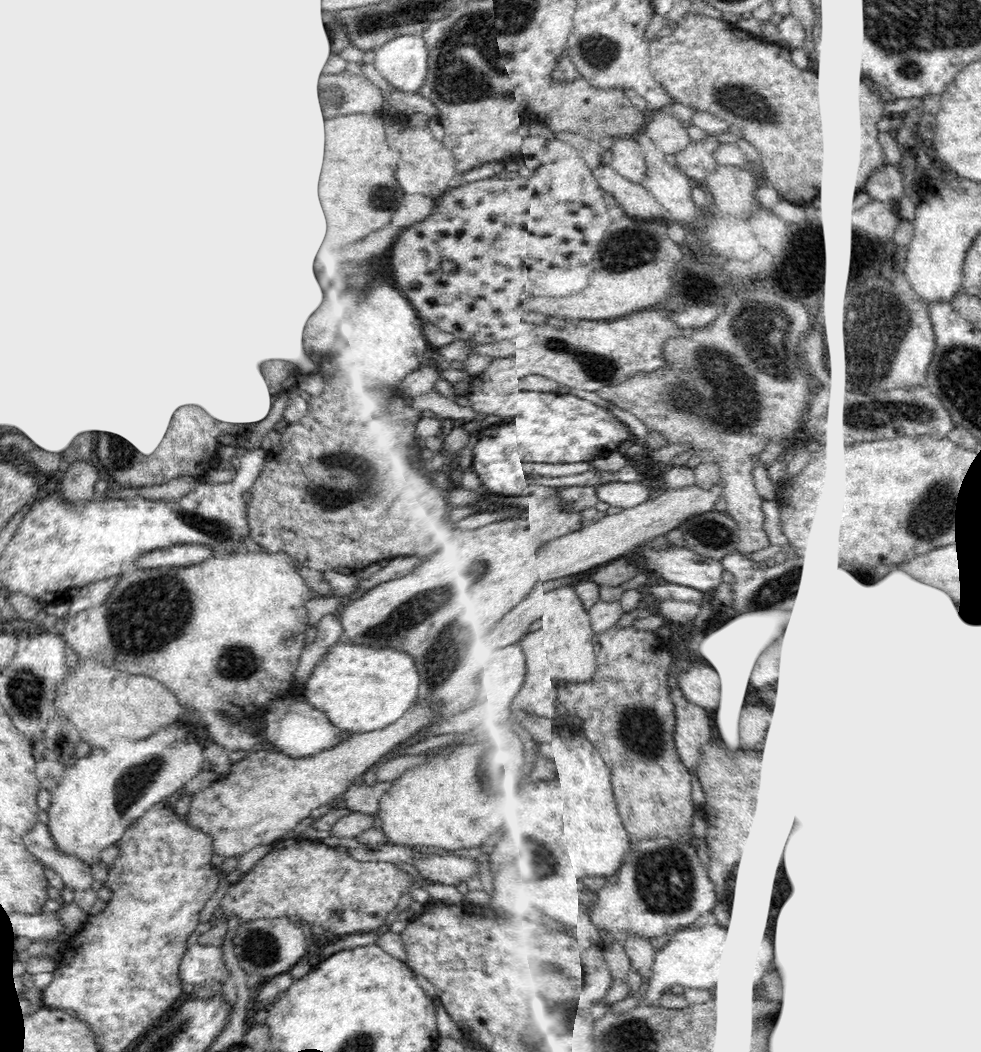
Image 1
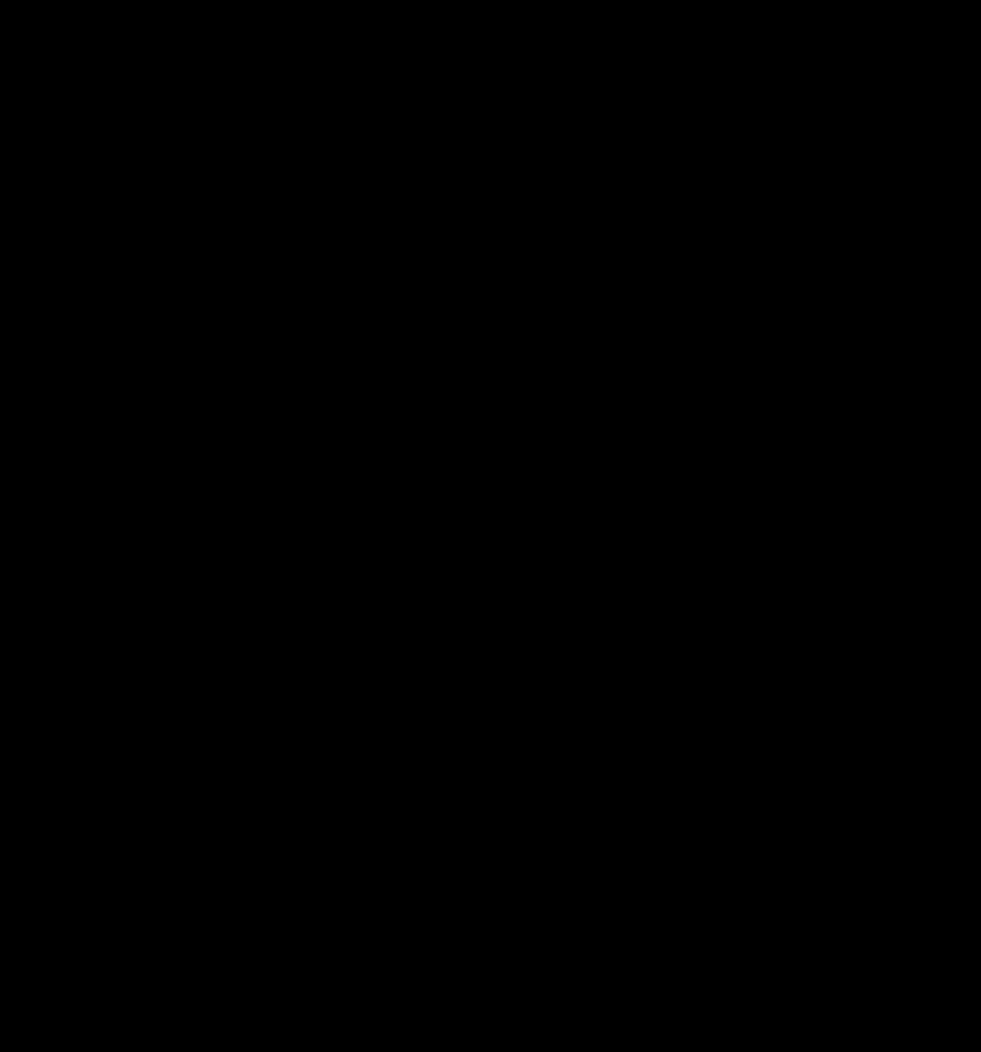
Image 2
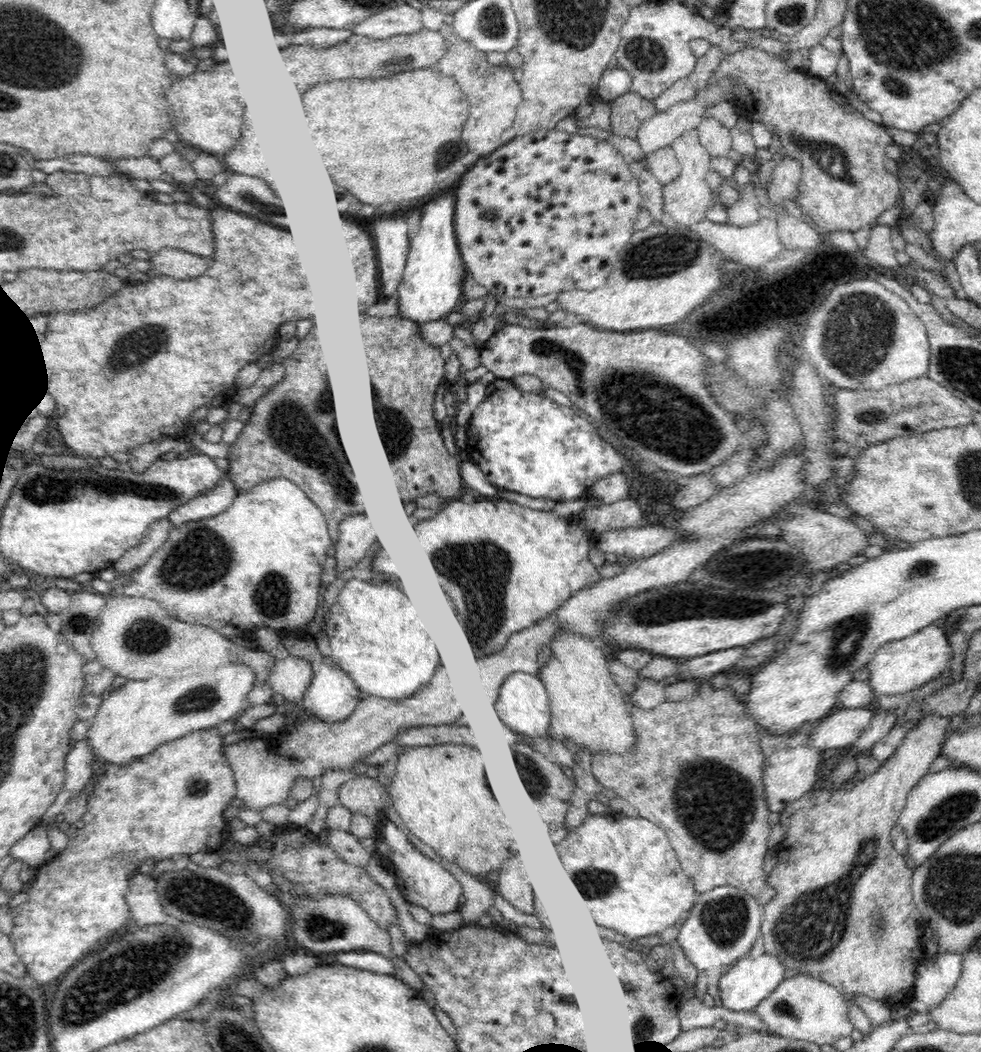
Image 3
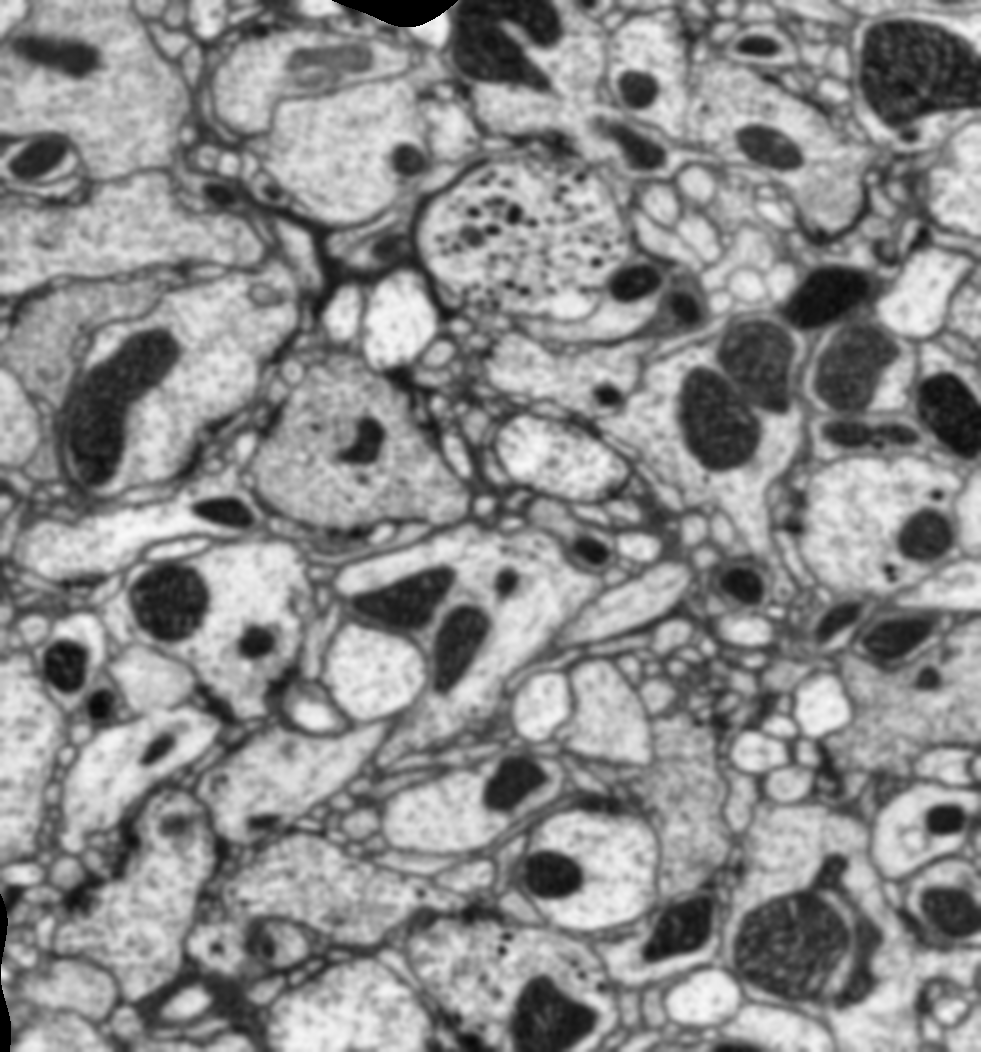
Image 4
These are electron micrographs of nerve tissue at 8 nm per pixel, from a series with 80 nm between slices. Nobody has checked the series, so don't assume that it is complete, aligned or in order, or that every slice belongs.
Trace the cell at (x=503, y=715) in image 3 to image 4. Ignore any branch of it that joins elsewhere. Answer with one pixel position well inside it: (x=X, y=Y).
(x=543, y=701)

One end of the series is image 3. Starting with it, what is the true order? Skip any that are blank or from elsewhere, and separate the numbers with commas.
3, 1, 4

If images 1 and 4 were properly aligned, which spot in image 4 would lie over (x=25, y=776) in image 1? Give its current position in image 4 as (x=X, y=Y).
(x=56, y=731)

